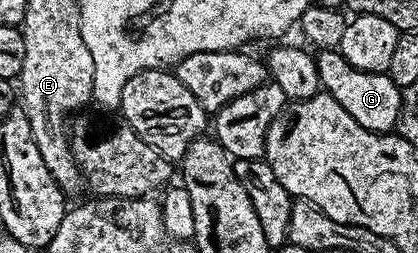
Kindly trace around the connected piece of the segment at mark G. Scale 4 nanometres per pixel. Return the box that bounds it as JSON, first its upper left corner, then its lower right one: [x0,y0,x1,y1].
[316,50,402,134]

